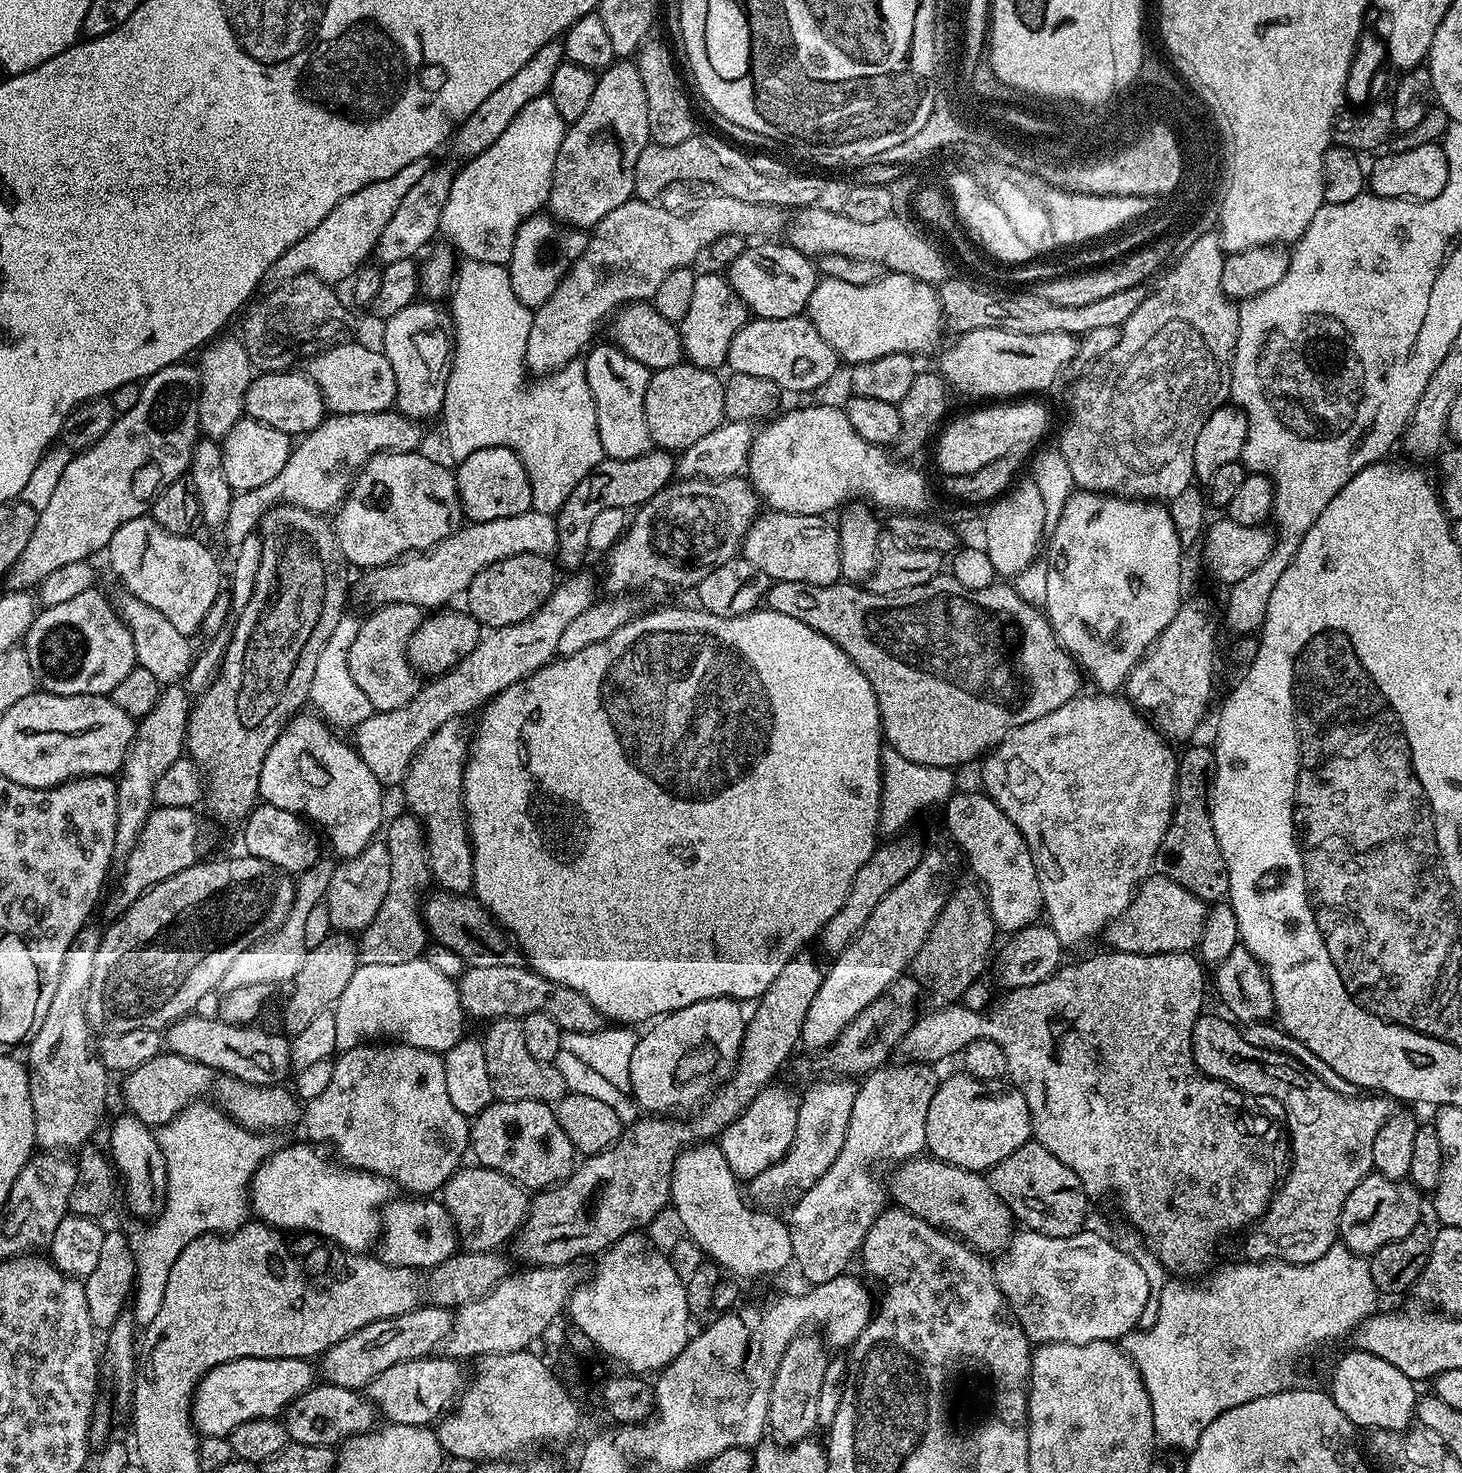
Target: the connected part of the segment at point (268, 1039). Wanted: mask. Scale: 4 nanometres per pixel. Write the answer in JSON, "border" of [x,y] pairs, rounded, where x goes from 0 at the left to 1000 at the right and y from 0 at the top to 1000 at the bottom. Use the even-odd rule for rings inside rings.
{"border":[[[129,688],[124,692],[116,695],[114,699],[114,714],[122,716],[124,718],[130,718],[130,721],[135,721],[138,724],[144,724],[150,728],[154,728],[155,730],[159,730],[169,736],[177,736],[179,737],[192,737],[195,735],[197,728],[200,727],[200,713],[198,707],[194,703],[188,703],[186,701],[180,701],[176,697],[168,697],[166,695],[155,695],[154,692],[137,688]]]}

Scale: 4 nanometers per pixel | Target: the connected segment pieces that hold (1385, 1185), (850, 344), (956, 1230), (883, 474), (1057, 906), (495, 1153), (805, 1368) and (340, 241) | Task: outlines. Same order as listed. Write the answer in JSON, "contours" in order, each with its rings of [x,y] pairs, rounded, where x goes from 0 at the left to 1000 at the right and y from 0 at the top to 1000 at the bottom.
{"contours":[[[[936,797],[923,808],[923,813],[921,813],[921,819],[918,819],[918,824],[915,832],[915,842],[927,853],[938,853],[948,843],[953,843],[956,840],[962,840],[964,835],[971,830],[971,813],[973,809],[963,801],[951,801],[943,797]]],[[[616,185],[603,186],[595,194],[584,194],[567,187],[559,189],[551,214],[557,224],[568,232],[573,242],[580,248],[598,246],[598,243],[604,243],[605,240],[627,240],[644,236],[644,207],[641,196]]],[[[630,783],[614,790],[610,799],[607,799],[606,808],[614,818],[631,827],[635,831],[646,836],[650,836],[659,842],[663,847],[671,851],[683,851],[689,847],[694,838],[692,822],[680,811],[675,798],[658,794],[652,790],[640,787],[637,783]]],[[[555,274],[553,277],[542,277],[540,280],[536,280],[526,284],[521,290],[523,291],[516,294],[510,317],[512,328],[516,331],[518,337],[522,341],[523,339],[525,341],[525,344],[527,347],[564,350],[568,345],[575,346],[581,341],[589,338],[600,346],[610,345],[607,346],[615,346],[618,349],[629,349],[633,347],[635,331],[632,329],[631,322],[628,318],[623,318],[621,315],[615,315],[611,310],[607,310],[605,308],[607,306],[603,302],[593,301],[590,297],[584,295],[584,289],[581,289],[581,284],[579,284],[577,276]]],[[[739,472],[735,475],[730,475],[726,479],[724,479],[724,482],[721,482],[713,487],[707,487],[707,490],[702,490],[702,493],[693,496],[672,516],[672,519],[673,519],[672,537],[684,548],[685,553],[688,553],[691,555],[691,558],[694,558],[694,561],[696,561],[702,574],[706,578],[706,585],[709,586],[709,593],[714,610],[713,618],[715,620],[715,627],[718,630],[721,631],[721,634],[724,634],[724,640],[728,644],[736,644],[738,641],[748,637],[749,635],[750,637],[758,629],[758,627],[767,622],[770,618],[770,615],[773,615],[780,599],[789,591],[788,586],[791,582],[792,574],[802,557],[802,550],[804,542],[806,513],[804,510],[802,511],[802,506],[798,504],[797,500],[794,500],[793,496],[789,496],[787,494],[782,494],[782,490],[779,489],[780,487],[778,485],[778,481],[768,472],[749,472]]],[[[337,746],[330,756],[327,756],[321,763],[321,782],[326,784],[325,790],[329,793],[341,794],[359,808],[371,808],[388,801],[395,790],[394,779],[387,773],[387,767],[382,764],[378,750],[369,747],[341,747]]],[[[548,906],[542,909],[538,919],[535,919],[535,925],[532,925],[527,944],[525,969],[531,971],[534,975],[531,976],[539,982],[553,977],[557,973],[555,971],[559,971],[560,946],[562,944],[562,933],[565,933],[565,927],[568,925],[564,910],[562,908],[561,910],[560,908],[553,906]]],[[[284,109],[280,110],[280,113],[272,115],[269,121],[261,121],[261,124],[248,126],[248,129],[239,132],[239,134],[234,134],[234,137],[231,137],[231,140],[228,140],[228,143],[226,143],[226,145],[223,145],[223,148],[220,148],[220,151],[218,151],[212,159],[209,159],[209,162],[198,167],[198,170],[196,170],[196,172],[187,178],[185,189],[199,191],[202,187],[211,185],[230,194],[232,190],[237,191],[243,188],[245,183],[251,177],[249,176],[256,172],[259,162],[261,156],[264,156],[264,151],[267,151],[269,143],[272,143],[275,134],[278,134],[278,129],[280,129],[280,126],[283,126],[283,124],[286,124],[293,115],[293,109]]]]}

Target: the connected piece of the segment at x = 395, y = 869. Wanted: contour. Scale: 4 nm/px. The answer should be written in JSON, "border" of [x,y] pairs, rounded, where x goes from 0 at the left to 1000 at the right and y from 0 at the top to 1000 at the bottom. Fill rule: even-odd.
{"border":[[[281,553],[271,554],[265,557],[261,572],[265,576],[267,585],[267,604],[256,621],[256,626],[250,629],[245,635],[245,652],[246,654],[259,654],[272,655],[288,651],[294,640],[294,633],[290,629],[289,616],[285,614],[285,608],[294,600],[293,591],[293,574],[290,572],[290,561],[287,556]],[[268,557],[268,557],[267,557]],[[265,562],[265,566],[265,565]],[[263,567],[263,568],[263,568]]]}

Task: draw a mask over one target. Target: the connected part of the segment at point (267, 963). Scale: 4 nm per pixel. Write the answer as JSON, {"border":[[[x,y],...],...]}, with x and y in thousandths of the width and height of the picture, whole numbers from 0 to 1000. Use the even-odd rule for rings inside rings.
{"border":[[[214,588],[202,595],[202,612],[200,614],[198,621],[194,624],[193,629],[189,631],[183,638],[177,638],[176,641],[166,645],[166,648],[163,648],[163,651],[154,659],[152,667],[149,667],[148,673],[150,676],[157,675],[159,672],[163,672],[166,669],[176,669],[177,668],[185,669],[185,668],[194,667],[196,669],[202,666],[204,659],[207,659],[207,653],[211,647],[208,631],[209,623],[212,616],[221,612],[227,595],[226,589],[218,589]]]}

